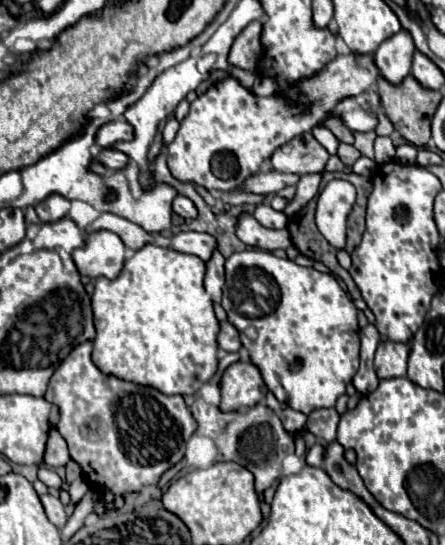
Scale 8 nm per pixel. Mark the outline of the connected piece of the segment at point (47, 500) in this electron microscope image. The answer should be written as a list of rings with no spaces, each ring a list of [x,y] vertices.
[[[43,494],[41,496],[41,502],[43,502],[43,508],[47,512],[47,518],[57,526],[57,528],[63,528],[67,524],[67,514],[65,514],[65,506],[59,498],[51,496],[51,494]]]

